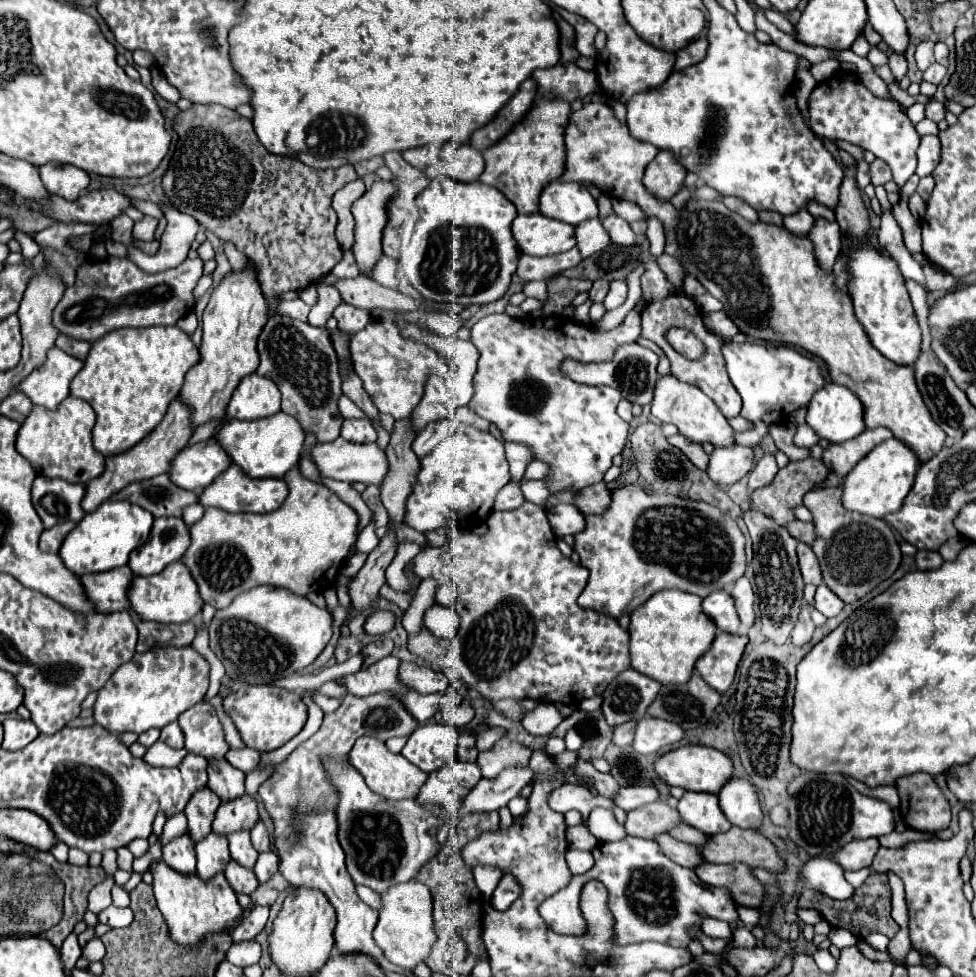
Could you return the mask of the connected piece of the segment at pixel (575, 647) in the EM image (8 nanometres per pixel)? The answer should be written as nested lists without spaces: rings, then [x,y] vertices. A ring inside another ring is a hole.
[[[524,502],[516,510],[492,512],[488,518],[488,532],[478,536],[474,532],[450,540],[450,552],[444,556],[442,574],[458,588],[454,610],[460,616],[460,632],[450,640],[432,640],[428,630],[408,638],[408,650],[434,666],[452,668],[468,688],[474,688],[490,702],[502,698],[532,698],[550,704],[564,704],[578,708],[584,698],[602,694],[606,686],[624,670],[630,668],[628,630],[600,612],[584,610],[576,604],[580,590],[586,586],[588,570],[564,558],[556,548],[554,532],[546,520],[542,506]]]

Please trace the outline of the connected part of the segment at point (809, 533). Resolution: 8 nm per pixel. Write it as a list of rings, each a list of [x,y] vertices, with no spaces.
[[[792,520],[788,524],[788,530],[792,532],[792,536],[800,542],[806,542],[806,544],[812,544],[812,540],[816,538],[814,536],[814,526],[810,522],[802,522],[802,520]]]

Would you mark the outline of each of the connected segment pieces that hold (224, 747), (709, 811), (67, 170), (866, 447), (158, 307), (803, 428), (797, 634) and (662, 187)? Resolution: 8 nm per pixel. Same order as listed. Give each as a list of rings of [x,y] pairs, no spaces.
[[[200,702],[188,712],[182,712],[178,716],[178,726],[184,732],[184,746],[188,752],[204,758],[226,756],[230,746],[224,740],[222,724],[218,722],[216,710],[210,704]]]
[[[686,792],[678,802],[678,812],[682,822],[698,828],[704,834],[716,834],[716,832],[728,832],[732,826],[722,810],[718,808],[718,796],[716,794],[704,794],[704,792]]]
[[[60,164],[40,166],[40,178],[50,194],[64,196],[66,200],[76,200],[76,196],[80,196],[90,182],[88,174],[80,172],[80,168]]]
[[[882,426],[866,430],[848,442],[830,444],[822,454],[822,460],[824,460],[824,464],[828,464],[830,470],[834,470],[838,476],[844,478],[858,464],[858,460],[862,460],[880,442],[884,442]]]
[[[108,258],[104,262],[88,260],[76,276],[76,286],[68,288],[54,308],[54,326],[78,340],[96,342],[104,334],[118,328],[174,326],[180,318],[194,310],[194,288],[202,276],[202,260],[186,258],[180,266],[166,272],[148,274],[128,258]]]
[[[804,422],[804,424],[800,424],[798,428],[796,428],[796,436],[794,436],[794,442],[798,444],[798,446],[816,446],[818,442],[820,442],[820,436]]]
[[[804,606],[802,610],[800,610],[800,616],[798,616],[798,622],[796,622],[796,626],[794,626],[794,630],[792,630],[792,642],[794,644],[806,644],[810,638],[812,638],[812,634],[814,634],[814,622],[812,622],[812,618],[810,618],[810,608],[808,606]]]
[[[660,150],[646,168],[644,184],[648,192],[658,200],[670,200],[684,186],[686,172],[688,170],[674,160],[672,152]]]

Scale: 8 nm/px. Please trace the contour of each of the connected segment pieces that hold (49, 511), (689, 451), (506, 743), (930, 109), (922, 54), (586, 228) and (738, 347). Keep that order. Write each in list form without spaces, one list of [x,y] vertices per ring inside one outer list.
[[[38,476],[32,486],[32,504],[44,522],[44,528],[52,528],[60,522],[80,522],[84,510],[80,500],[84,498],[84,486],[70,484],[60,478]]]
[[[676,434],[676,436],[672,436],[670,440],[672,440],[672,444],[676,444],[676,446],[690,458],[690,462],[692,462],[696,468],[700,468],[700,470],[706,470],[706,468],[708,468],[710,456],[704,452],[702,444],[696,444],[696,442],[688,440],[688,438],[682,436],[682,434]]]
[[[502,738],[494,744],[492,750],[480,752],[476,764],[482,772],[482,778],[496,778],[506,766],[512,764],[528,766],[528,760],[530,760],[530,750],[526,746],[510,738]]]
[[[933,99],[926,105],[925,117],[939,123],[945,119],[945,111],[946,108],[944,103]]]
[[[924,40],[916,48],[916,64],[924,72],[934,62],[934,40]]]
[[[598,218],[584,220],[582,224],[576,226],[576,240],[578,240],[576,248],[580,250],[582,258],[590,258],[592,254],[604,250],[610,244],[610,236],[608,232],[604,232]]]
[[[748,340],[744,344],[724,344],[722,354],[726,358],[730,380],[742,396],[742,418],[752,424],[746,432],[734,432],[734,442],[742,446],[760,446],[772,424],[778,424],[784,414],[788,416],[806,408],[814,392],[824,386],[820,364],[786,344]]]

